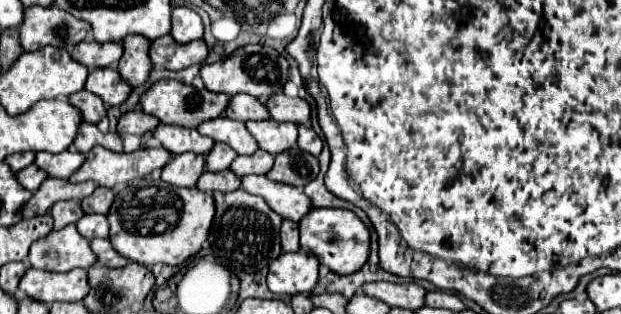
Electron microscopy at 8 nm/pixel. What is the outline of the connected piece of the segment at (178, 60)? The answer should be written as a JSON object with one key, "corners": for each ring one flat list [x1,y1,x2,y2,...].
{"corners":[[164,35,150,43,150,59,154,65,162,65,172,71,186,69,194,63,202,63,208,55,208,47,202,39,192,43,176,43,170,35]]}

